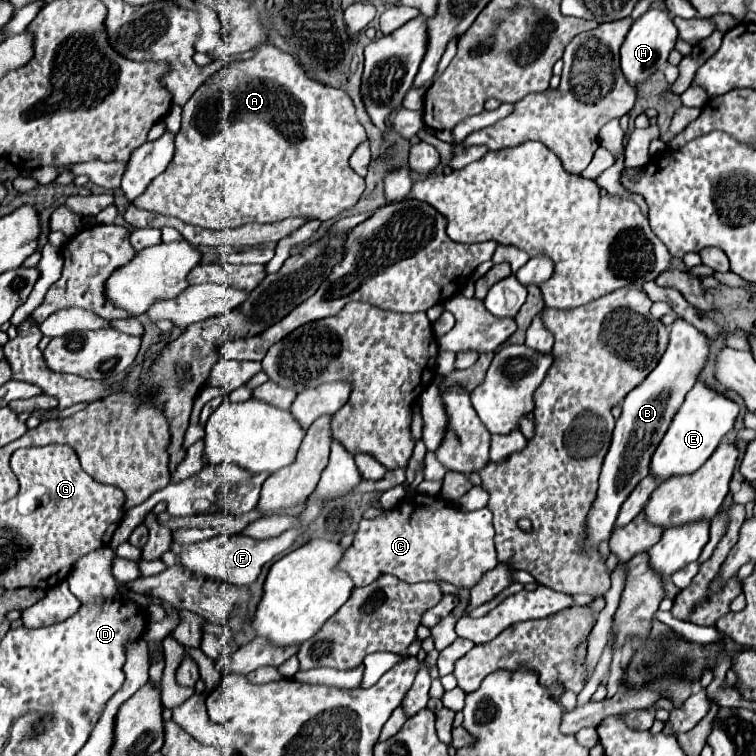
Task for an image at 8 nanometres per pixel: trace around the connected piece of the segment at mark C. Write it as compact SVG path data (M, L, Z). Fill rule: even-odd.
M415 492L413 496L405 496L395 508L385 510L383 514L373 520L361 520L359 530L355 534L353 544L347 548L339 566L355 580L355 586L367 586L377 580L381 574L393 574L403 582L417 584L417 582L449 582L457 588L471 590L485 572L493 570L497 564L497 552L493 544L493 514L489 508L465 512L459 510L455 504L439 498Z

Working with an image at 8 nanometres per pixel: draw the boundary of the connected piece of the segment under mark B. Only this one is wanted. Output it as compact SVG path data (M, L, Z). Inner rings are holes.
M677 320L671 326L669 346L659 360L657 368L641 382L635 390L631 390L623 400L623 412L617 420L611 448L605 456L603 470L599 476L599 494L587 518L587 546L597 546L603 540L609 540L611 530L615 526L615 518L619 514L619 506L627 500L631 490L649 474L651 454L659 446L663 434L667 432L673 416L681 408L687 392L697 382L697 376L705 368L709 358L709 340L695 326L685 320Z

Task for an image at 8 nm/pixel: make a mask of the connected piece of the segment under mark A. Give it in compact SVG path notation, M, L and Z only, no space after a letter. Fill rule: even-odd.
M261 44L261 46L257 46L257 54L251 60L233 62L229 68L213 74L213 78L209 82L205 82L189 98L189 102L183 106L181 130L175 136L175 156L173 156L171 164L167 166L167 170L163 174L159 174L149 184L149 188L133 204L137 208L149 210L149 212L157 212L157 214L163 214L163 216L175 216L175 218L179 218L179 220L183 220L187 224L195 224L195 226L201 226L201 228L207 228L207 230L229 230L229 228L239 228L239 226L249 224L249 222L273 224L273 222L281 222L281 220L291 218L291 216L307 216L307 218L317 218L317 220L331 220L339 212L349 210L351 206L355 206L359 196L365 190L365 180L361 176L357 176L351 170L351 166L349 166L349 156L365 140L367 140L365 128L359 124L359 120L355 116L353 100L347 96L347 92L323 86L323 84L307 78L293 56L281 52L273 44Z

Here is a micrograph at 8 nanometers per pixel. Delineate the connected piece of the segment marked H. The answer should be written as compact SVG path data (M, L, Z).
M649 8L641 18L637 18L621 46L621 70L629 80L629 84L639 84L645 82L649 76L653 76L667 62L667 56L673 50L675 42L677 42L677 28L667 10Z

